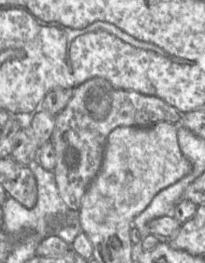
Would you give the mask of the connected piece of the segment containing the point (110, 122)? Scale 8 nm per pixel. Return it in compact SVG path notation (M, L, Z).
M100 77L74 88L68 104L56 115L50 139L56 155L53 172L63 202L73 211L80 209L82 197L102 165L108 135L116 127L147 127L163 121L180 124L181 116L181 112L159 97L114 88Z

